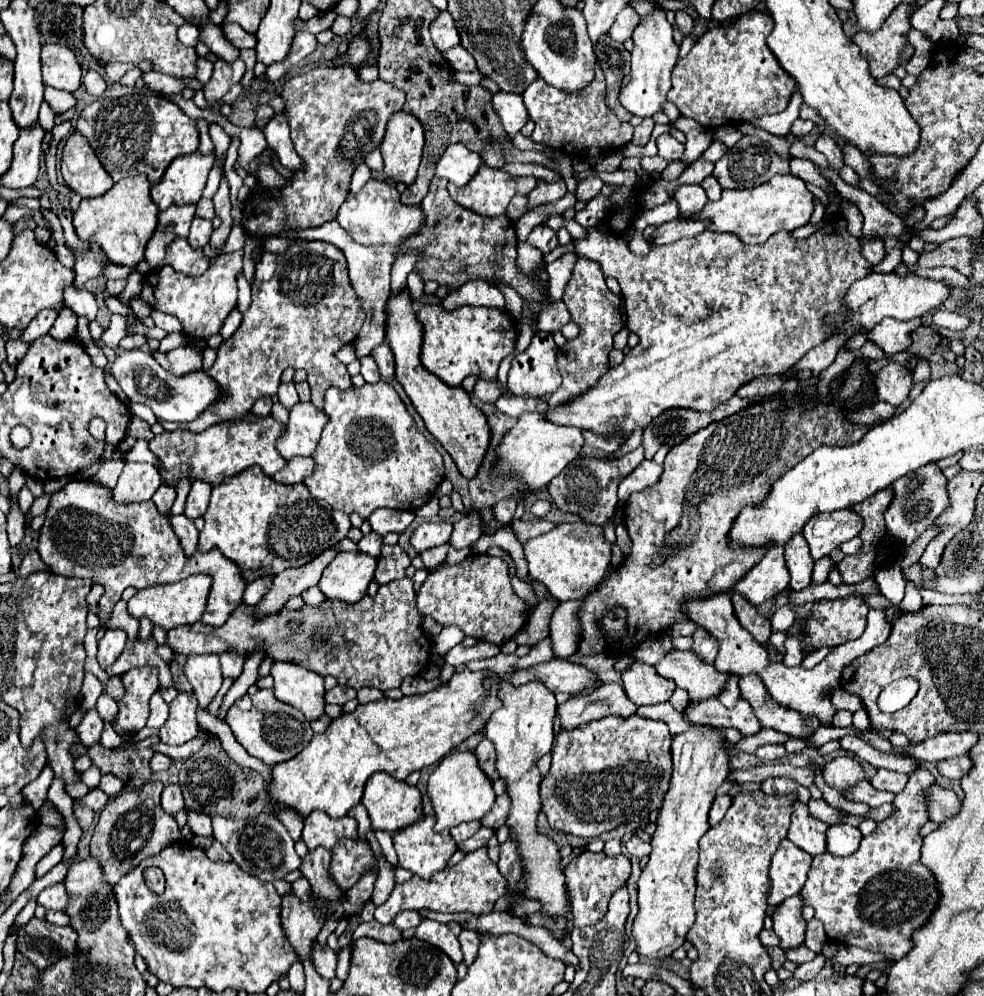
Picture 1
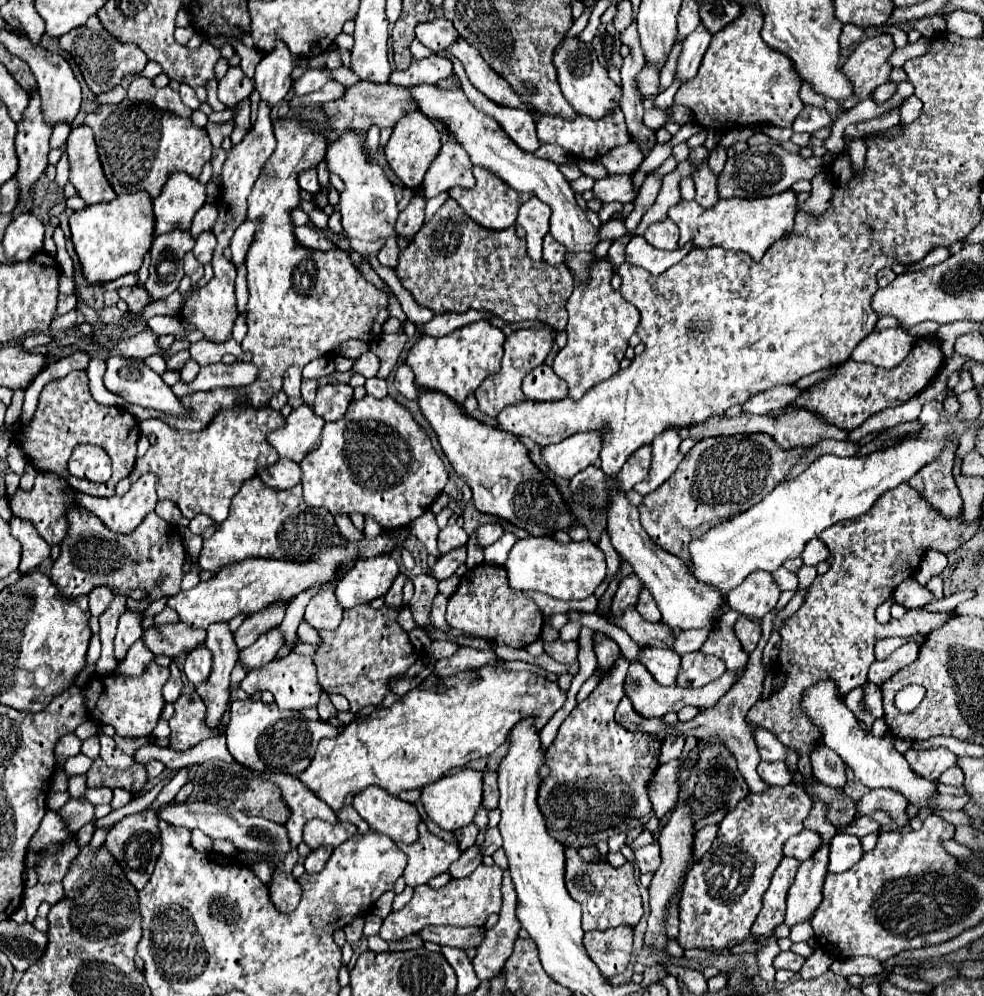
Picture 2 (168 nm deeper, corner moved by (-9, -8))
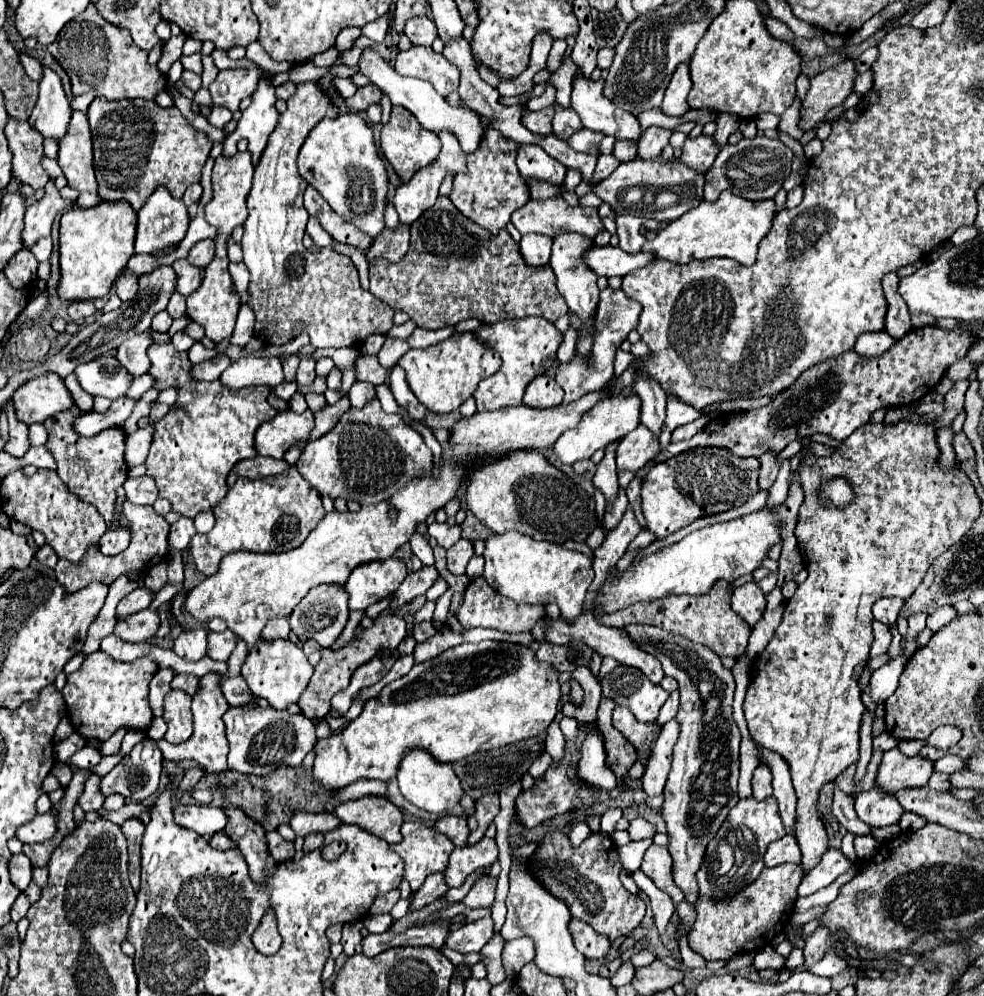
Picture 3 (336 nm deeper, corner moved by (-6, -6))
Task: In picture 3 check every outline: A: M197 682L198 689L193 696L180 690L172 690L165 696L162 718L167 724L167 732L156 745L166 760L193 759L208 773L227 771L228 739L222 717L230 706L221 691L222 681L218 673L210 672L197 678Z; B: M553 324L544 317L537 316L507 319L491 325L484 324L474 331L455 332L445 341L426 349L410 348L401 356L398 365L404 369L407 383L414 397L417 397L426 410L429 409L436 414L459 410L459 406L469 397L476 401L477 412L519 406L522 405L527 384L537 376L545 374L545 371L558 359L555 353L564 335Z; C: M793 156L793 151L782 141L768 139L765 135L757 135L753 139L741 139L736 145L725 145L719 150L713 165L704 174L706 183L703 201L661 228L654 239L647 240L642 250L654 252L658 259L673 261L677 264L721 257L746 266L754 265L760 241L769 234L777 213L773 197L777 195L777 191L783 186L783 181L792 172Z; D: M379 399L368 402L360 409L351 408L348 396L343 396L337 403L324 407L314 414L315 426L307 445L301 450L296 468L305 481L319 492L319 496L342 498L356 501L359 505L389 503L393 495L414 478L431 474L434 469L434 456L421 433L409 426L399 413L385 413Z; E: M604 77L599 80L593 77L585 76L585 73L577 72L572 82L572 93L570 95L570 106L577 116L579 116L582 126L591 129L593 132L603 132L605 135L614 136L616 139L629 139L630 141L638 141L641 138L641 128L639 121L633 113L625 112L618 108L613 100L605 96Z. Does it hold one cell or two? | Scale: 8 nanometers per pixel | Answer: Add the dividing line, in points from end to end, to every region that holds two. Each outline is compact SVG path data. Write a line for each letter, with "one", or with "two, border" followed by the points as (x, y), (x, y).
A: two, border (192, 696), (192, 731), (190, 737), (178, 744), (168, 742), (163, 738)
B: two, border (474, 331), (500, 357), (501, 363), (499, 368), (478, 383), (472, 396)
C: two, border (772, 199), (748, 200), (726, 189), (714, 200), (703, 200)
D: two, border (350, 408), (331, 428), (322, 435), (309, 440)
E: one

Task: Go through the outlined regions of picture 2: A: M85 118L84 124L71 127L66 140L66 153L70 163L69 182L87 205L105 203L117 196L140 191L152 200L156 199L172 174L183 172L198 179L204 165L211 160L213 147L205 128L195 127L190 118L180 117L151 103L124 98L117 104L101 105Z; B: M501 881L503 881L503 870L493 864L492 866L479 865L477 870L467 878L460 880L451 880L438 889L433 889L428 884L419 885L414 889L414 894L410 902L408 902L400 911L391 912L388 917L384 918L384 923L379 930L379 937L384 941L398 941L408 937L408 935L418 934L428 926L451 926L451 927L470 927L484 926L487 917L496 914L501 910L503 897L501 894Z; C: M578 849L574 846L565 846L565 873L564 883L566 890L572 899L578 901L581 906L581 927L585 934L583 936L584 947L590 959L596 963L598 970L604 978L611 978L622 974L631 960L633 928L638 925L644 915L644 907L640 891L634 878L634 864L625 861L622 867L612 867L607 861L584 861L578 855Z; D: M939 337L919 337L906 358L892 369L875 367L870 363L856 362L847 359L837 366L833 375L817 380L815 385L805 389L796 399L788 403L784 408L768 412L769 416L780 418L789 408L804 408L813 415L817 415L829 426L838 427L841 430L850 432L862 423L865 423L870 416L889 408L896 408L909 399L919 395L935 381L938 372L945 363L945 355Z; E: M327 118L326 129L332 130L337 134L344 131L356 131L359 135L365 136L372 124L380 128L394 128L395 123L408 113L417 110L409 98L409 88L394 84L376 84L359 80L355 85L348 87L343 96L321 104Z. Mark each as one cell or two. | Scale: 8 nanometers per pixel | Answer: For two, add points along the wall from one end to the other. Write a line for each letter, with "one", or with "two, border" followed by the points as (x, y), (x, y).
A: two, border (84, 124), (91, 129), (103, 174), (117, 195)
B: one
C: two, border (632, 928), (620, 925), (585, 932)
D: one
E: one

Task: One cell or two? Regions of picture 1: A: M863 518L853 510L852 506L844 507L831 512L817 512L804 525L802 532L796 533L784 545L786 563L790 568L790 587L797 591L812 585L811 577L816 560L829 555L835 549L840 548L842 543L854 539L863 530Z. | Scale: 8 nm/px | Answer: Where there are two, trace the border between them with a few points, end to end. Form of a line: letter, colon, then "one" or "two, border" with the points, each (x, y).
A: two, border (802, 531), (808, 544), (810, 556), (815, 560)

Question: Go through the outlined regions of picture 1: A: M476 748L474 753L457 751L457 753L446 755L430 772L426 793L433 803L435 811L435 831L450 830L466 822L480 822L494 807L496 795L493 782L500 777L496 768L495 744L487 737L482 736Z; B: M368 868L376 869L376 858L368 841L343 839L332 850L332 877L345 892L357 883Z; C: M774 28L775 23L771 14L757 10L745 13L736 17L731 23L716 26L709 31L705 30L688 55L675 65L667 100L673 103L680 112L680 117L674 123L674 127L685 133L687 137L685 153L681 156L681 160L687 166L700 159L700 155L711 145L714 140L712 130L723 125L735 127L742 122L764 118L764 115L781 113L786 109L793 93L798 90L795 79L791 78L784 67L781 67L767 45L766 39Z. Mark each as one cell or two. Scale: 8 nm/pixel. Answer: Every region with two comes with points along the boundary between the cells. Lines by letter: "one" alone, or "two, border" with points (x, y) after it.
A: two, border (474, 753), (478, 764), (493, 781)
B: one
C: two, border (680, 116), (692, 118), (699, 124), (712, 129)

